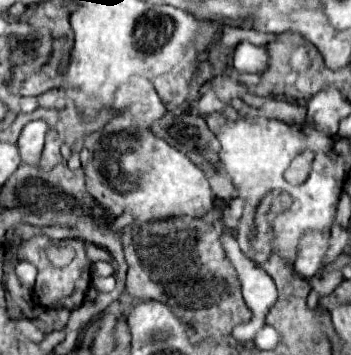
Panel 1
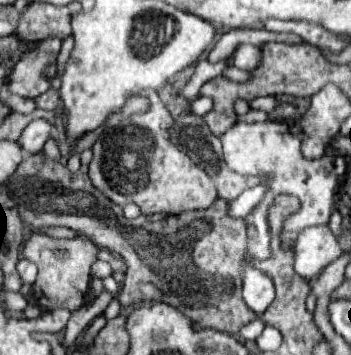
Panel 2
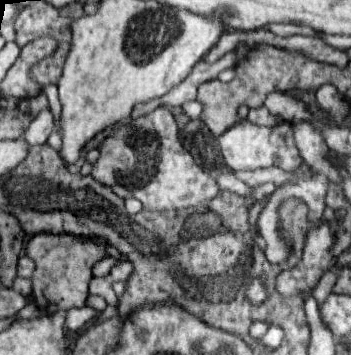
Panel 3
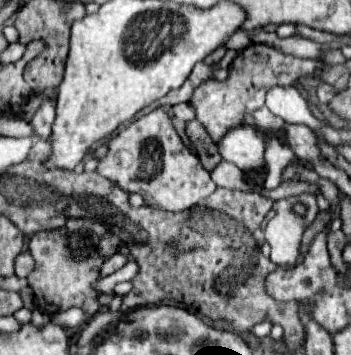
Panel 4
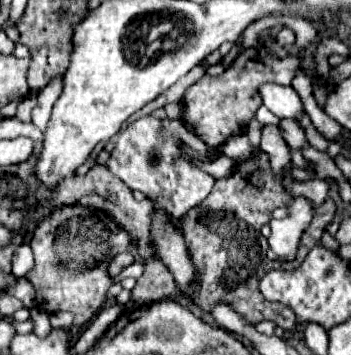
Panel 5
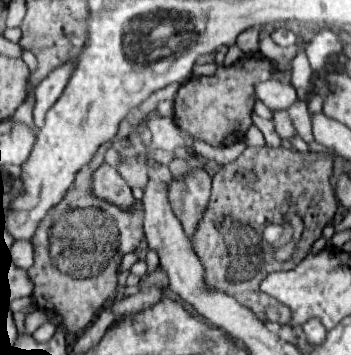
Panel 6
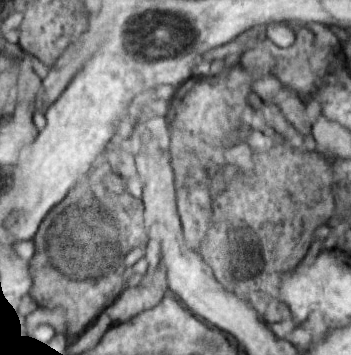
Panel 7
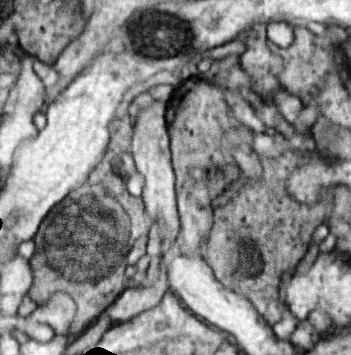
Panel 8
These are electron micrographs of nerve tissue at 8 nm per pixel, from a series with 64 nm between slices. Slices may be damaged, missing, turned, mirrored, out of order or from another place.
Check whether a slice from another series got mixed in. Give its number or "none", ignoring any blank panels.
none

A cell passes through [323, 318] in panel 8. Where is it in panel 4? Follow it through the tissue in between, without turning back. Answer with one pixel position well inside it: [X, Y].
[319, 345]

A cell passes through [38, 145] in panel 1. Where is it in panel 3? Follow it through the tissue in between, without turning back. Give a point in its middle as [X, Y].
[39, 133]

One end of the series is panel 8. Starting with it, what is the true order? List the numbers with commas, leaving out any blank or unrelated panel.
8, 7, 6, 5, 4, 3, 2, 1

